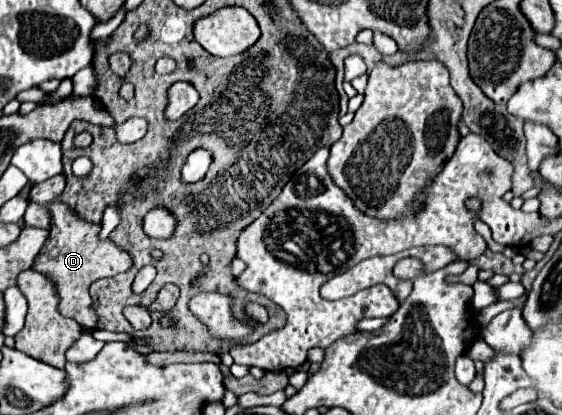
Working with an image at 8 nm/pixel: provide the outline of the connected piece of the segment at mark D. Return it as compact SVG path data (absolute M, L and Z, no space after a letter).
M54 175L52 179L44 181L44 183L36 183L32 185L30 191L30 199L42 205L48 205L52 209L52 223L50 223L50 235L42 247L42 251L38 253L38 257L34 259L34 269L42 271L50 281L54 281L56 285L56 293L60 297L60 313L64 317L76 317L76 321L80 321L80 325L84 329L96 329L96 313L92 311L92 301L88 295L88 287L102 277L112 277L116 273L122 273L126 269L130 269L132 261L130 255L120 251L116 245L112 245L110 239L98 241L98 231L100 225L92 225L88 221L78 219L74 213L70 213L66 209L66 205L54 201L56 195L62 193L66 185L64 175Z

